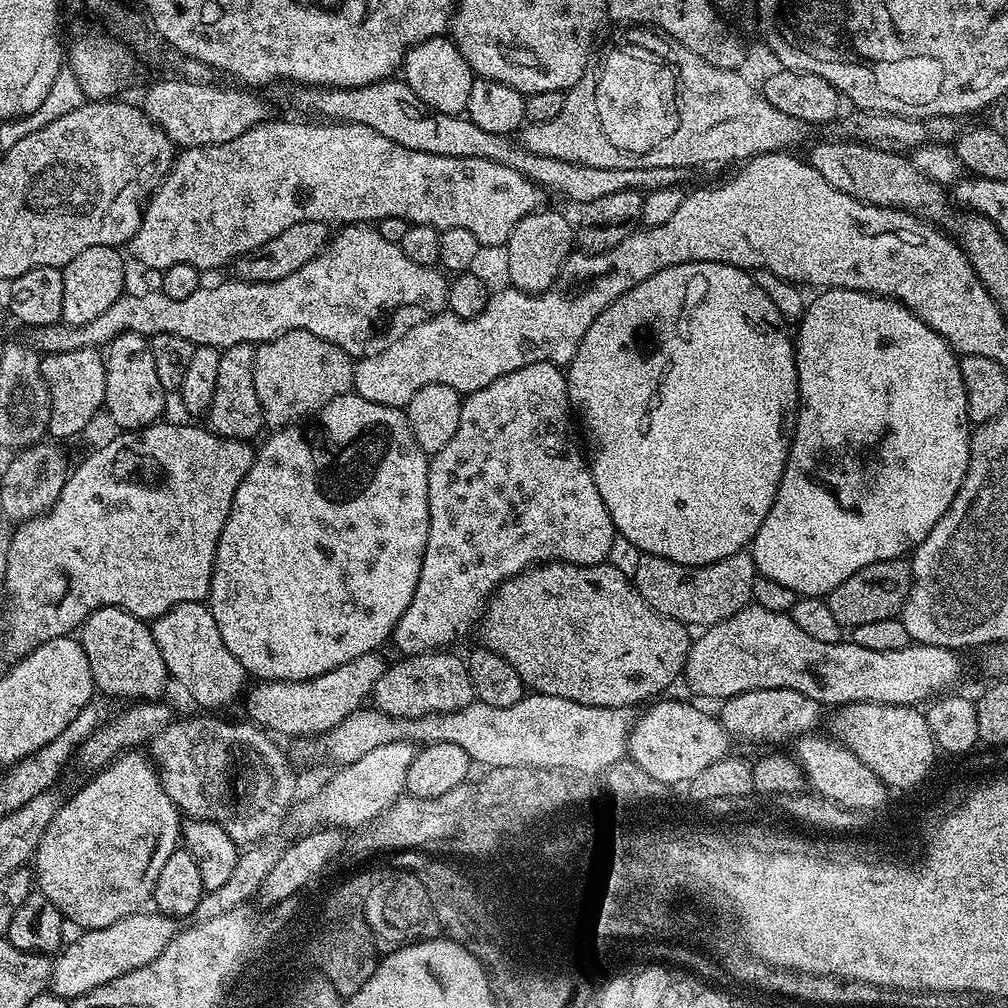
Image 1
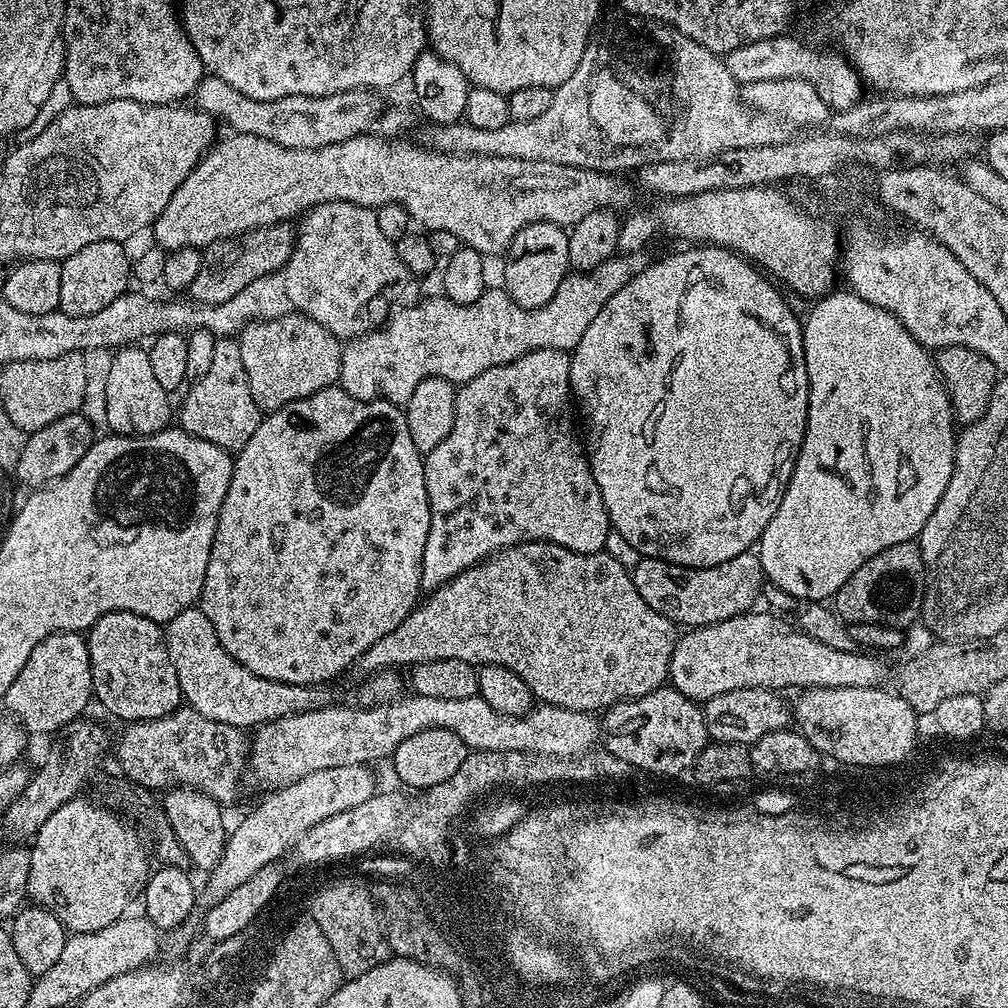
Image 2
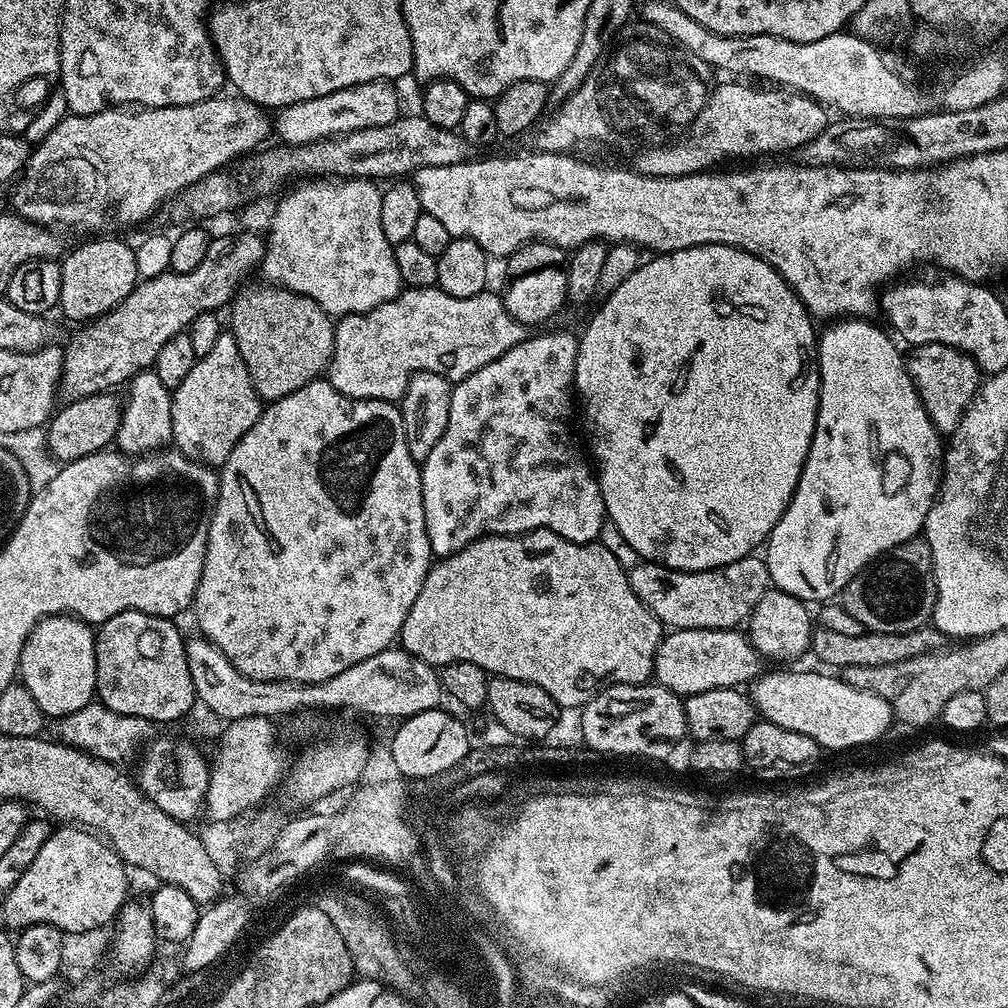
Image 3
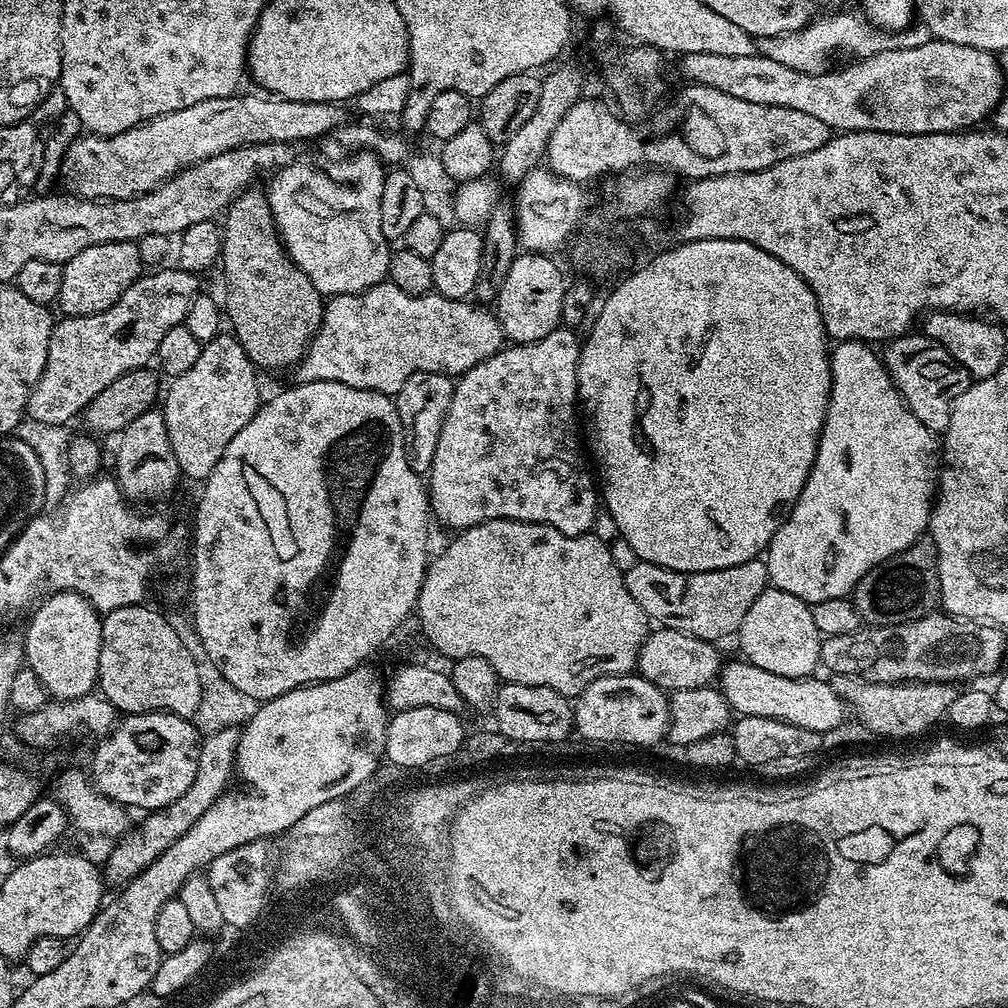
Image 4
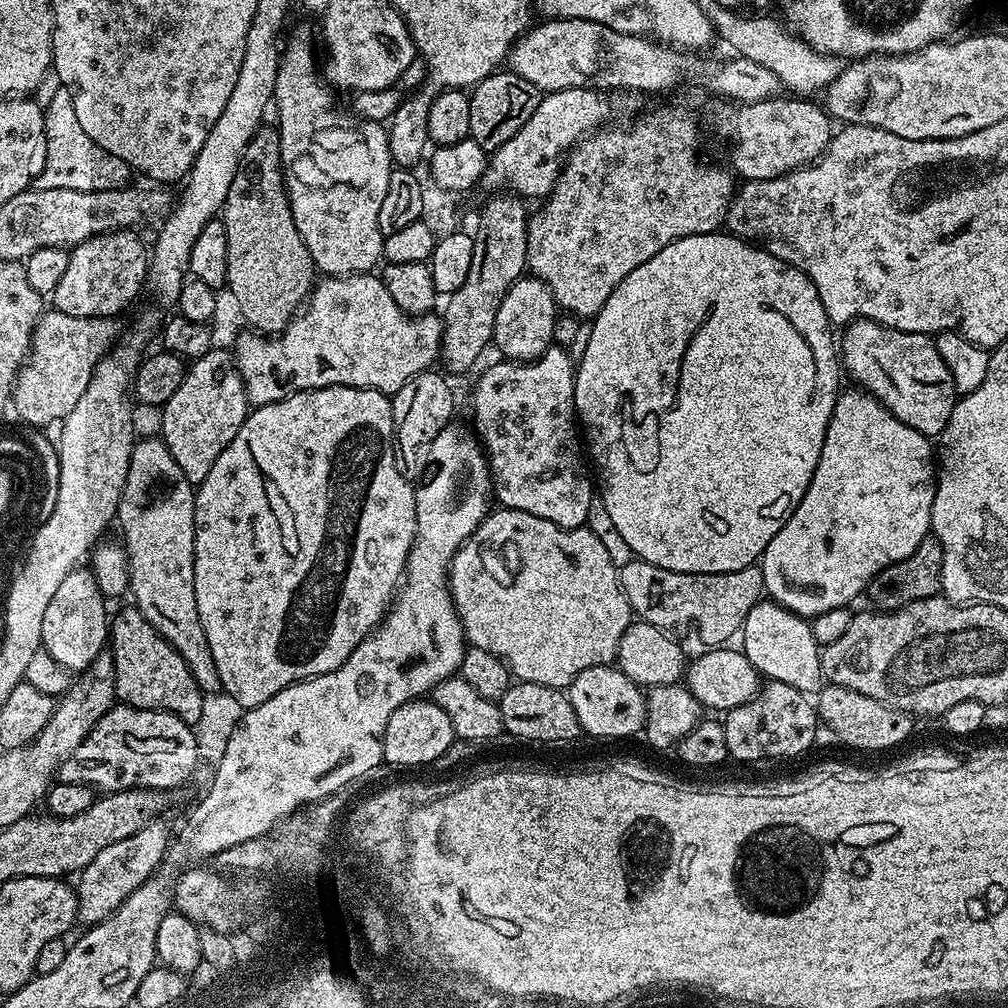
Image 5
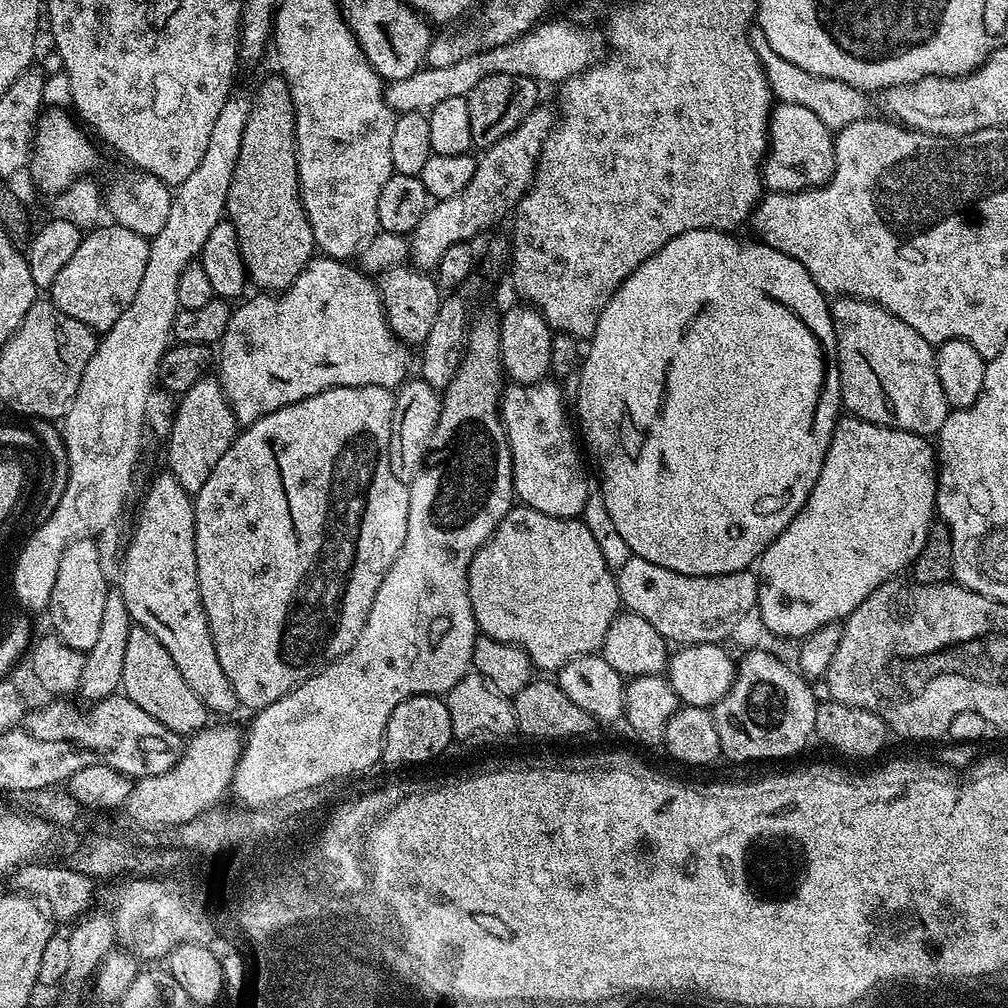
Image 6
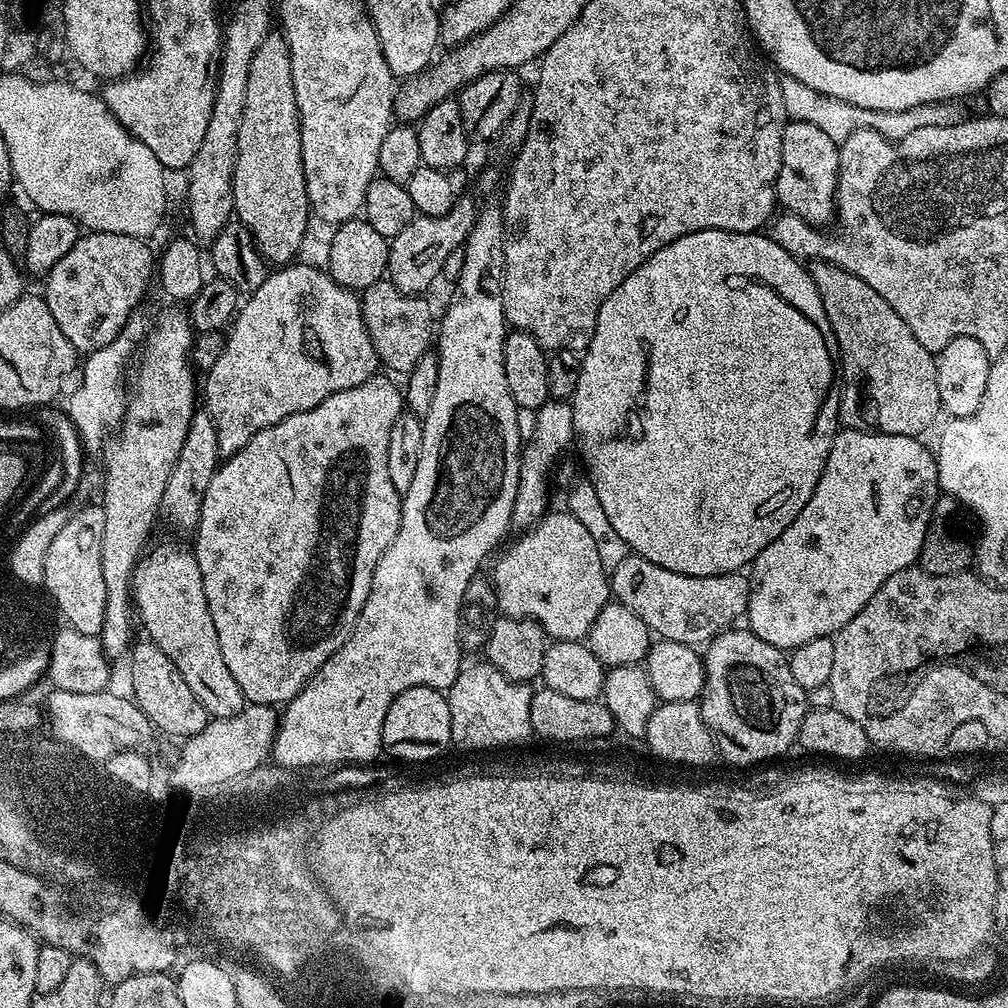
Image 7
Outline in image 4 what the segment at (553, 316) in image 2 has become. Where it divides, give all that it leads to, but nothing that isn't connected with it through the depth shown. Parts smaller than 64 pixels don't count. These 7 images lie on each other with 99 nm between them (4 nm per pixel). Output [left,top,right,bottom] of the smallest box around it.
[294,282,506,397]

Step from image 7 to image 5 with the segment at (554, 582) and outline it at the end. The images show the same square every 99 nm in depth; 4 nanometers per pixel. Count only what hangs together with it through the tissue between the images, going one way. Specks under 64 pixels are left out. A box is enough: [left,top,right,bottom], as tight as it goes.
[448,506,634,690]

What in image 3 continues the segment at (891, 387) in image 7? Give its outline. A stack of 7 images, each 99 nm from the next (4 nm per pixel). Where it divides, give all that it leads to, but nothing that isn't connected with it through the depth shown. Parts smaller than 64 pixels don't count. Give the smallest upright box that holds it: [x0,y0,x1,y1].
[906,344,982,434]

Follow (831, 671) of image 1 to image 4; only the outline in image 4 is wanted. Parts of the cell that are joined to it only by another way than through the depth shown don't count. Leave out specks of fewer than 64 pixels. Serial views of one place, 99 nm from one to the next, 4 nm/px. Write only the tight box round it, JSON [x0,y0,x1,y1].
[635,627,722,694]

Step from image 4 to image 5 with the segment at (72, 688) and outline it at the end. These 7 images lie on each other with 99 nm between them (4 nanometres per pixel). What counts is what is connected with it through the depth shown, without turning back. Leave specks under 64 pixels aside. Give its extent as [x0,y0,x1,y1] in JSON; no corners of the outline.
[42,566,110,674]

